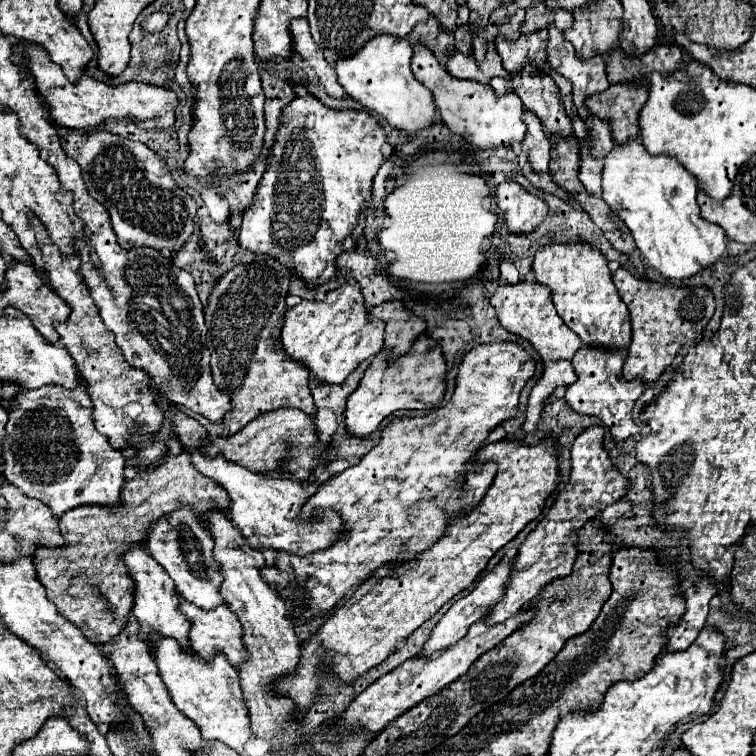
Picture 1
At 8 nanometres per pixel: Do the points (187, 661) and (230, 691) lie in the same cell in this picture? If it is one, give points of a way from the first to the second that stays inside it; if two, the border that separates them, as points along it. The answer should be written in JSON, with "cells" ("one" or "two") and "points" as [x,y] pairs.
{"cells":"one","points":[[207,676]]}

